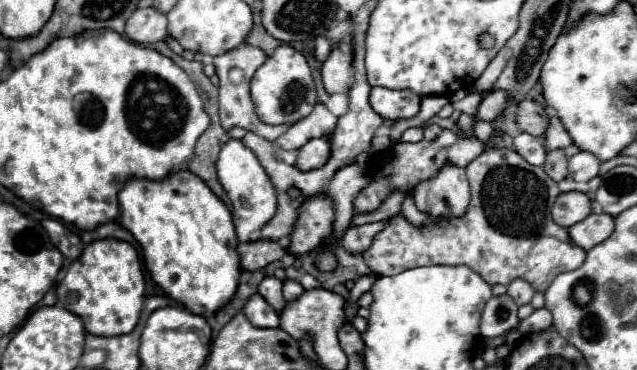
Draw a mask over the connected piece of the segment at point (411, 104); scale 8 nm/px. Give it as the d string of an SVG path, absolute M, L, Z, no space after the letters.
M375 86L371 90L369 100L373 110L381 118L393 120L393 122L415 116L419 112L419 102L421 102L421 98L411 90L389 90L381 86Z

